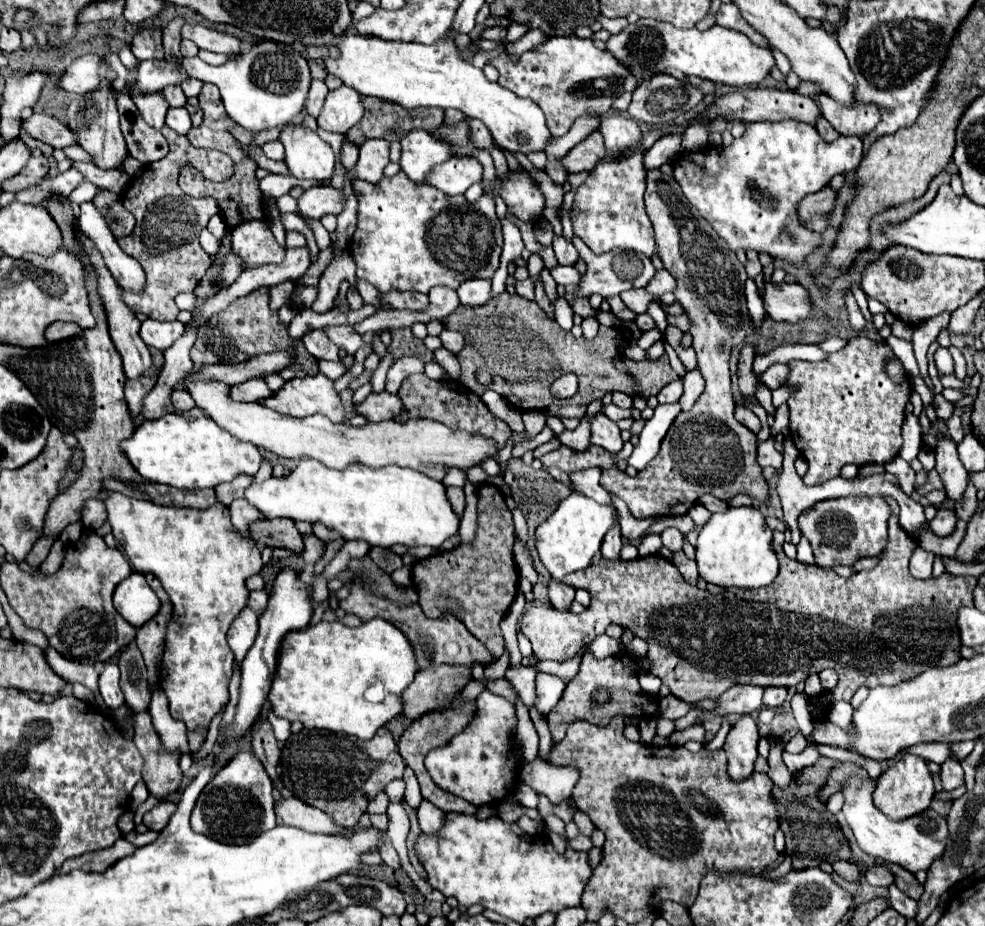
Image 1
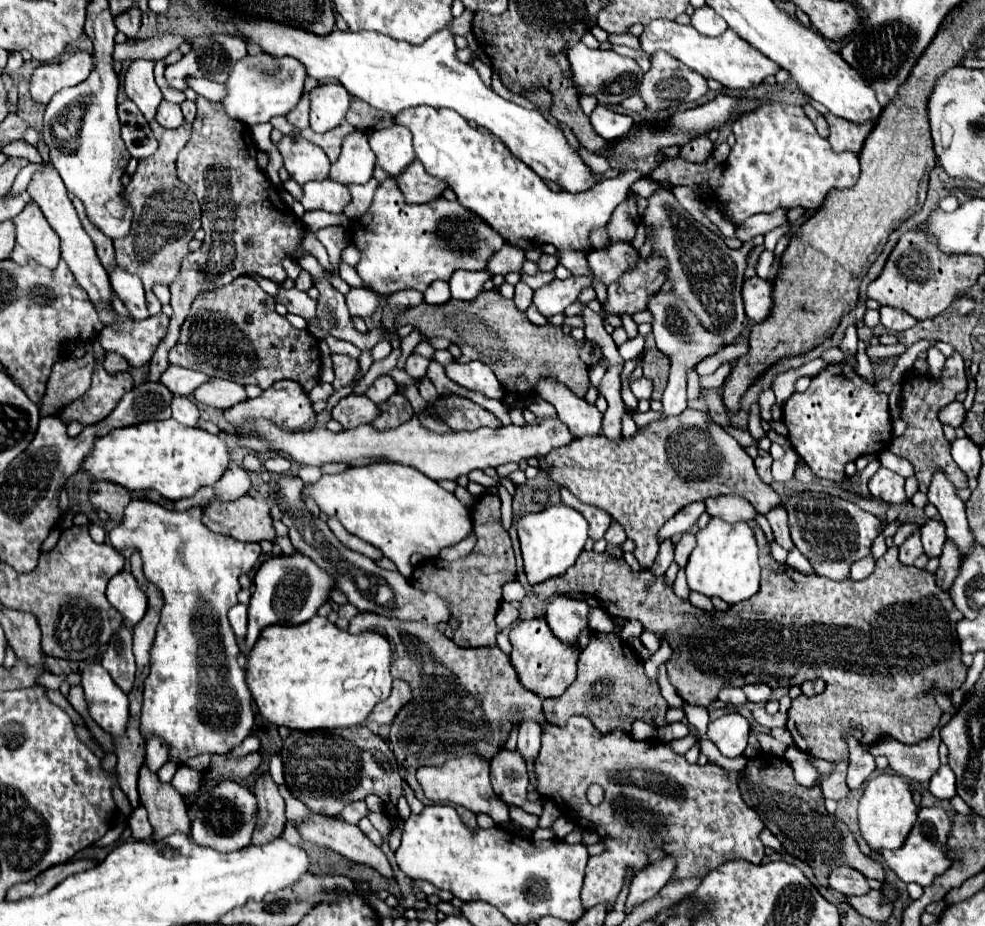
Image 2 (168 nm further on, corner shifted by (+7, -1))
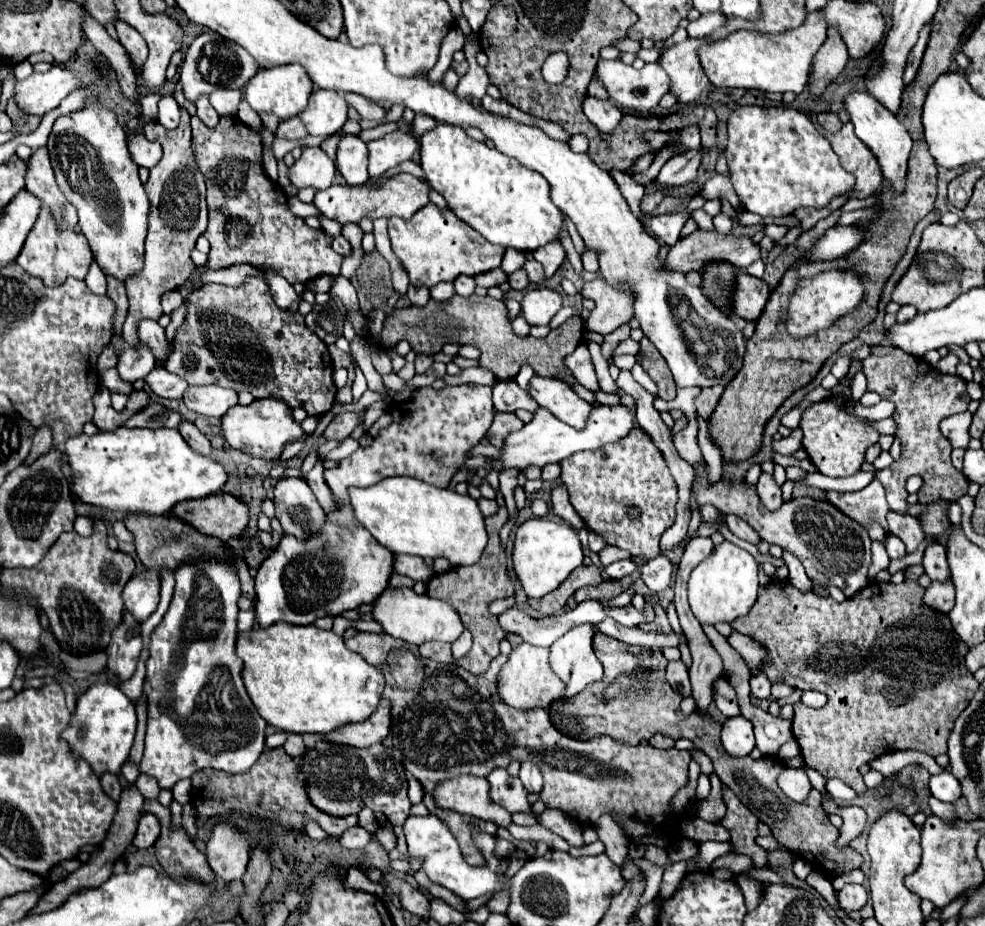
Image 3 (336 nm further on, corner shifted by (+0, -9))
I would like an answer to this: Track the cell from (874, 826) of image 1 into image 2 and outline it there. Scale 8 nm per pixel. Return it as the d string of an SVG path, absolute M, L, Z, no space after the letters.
M921 807L919 809L919 821L911 829L905 845L897 851L881 851L883 861L895 871L895 875L905 883L919 883L921 887L927 887L933 883L935 877L943 875L949 869L951 859L947 857L947 839L951 835L953 819L947 815L943 807Z

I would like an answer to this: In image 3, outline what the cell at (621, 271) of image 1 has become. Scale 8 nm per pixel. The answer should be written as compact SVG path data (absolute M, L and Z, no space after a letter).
M530 289L522 299L522 313L530 325L548 325L562 303L564 297L552 289Z

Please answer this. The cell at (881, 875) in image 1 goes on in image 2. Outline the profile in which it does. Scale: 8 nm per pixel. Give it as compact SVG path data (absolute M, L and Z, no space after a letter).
M839 867L829 877L831 887L843 895L865 895L869 891L867 879L849 867Z

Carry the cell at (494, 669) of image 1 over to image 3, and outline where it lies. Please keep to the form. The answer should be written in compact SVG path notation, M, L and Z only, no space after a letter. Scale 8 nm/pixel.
M628 589L618 595L615 598L612 598L610 600L600 600L600 603L605 607L605 608L613 608L613 607L622 607L625 606L629 603L631 603L632 598L636 594L635 590Z

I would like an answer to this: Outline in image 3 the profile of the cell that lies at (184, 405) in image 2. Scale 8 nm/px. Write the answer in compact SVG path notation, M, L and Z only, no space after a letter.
M184 419L180 425L178 425L178 431L184 435L186 443L200 455L210 455L210 441L208 437L188 419Z

